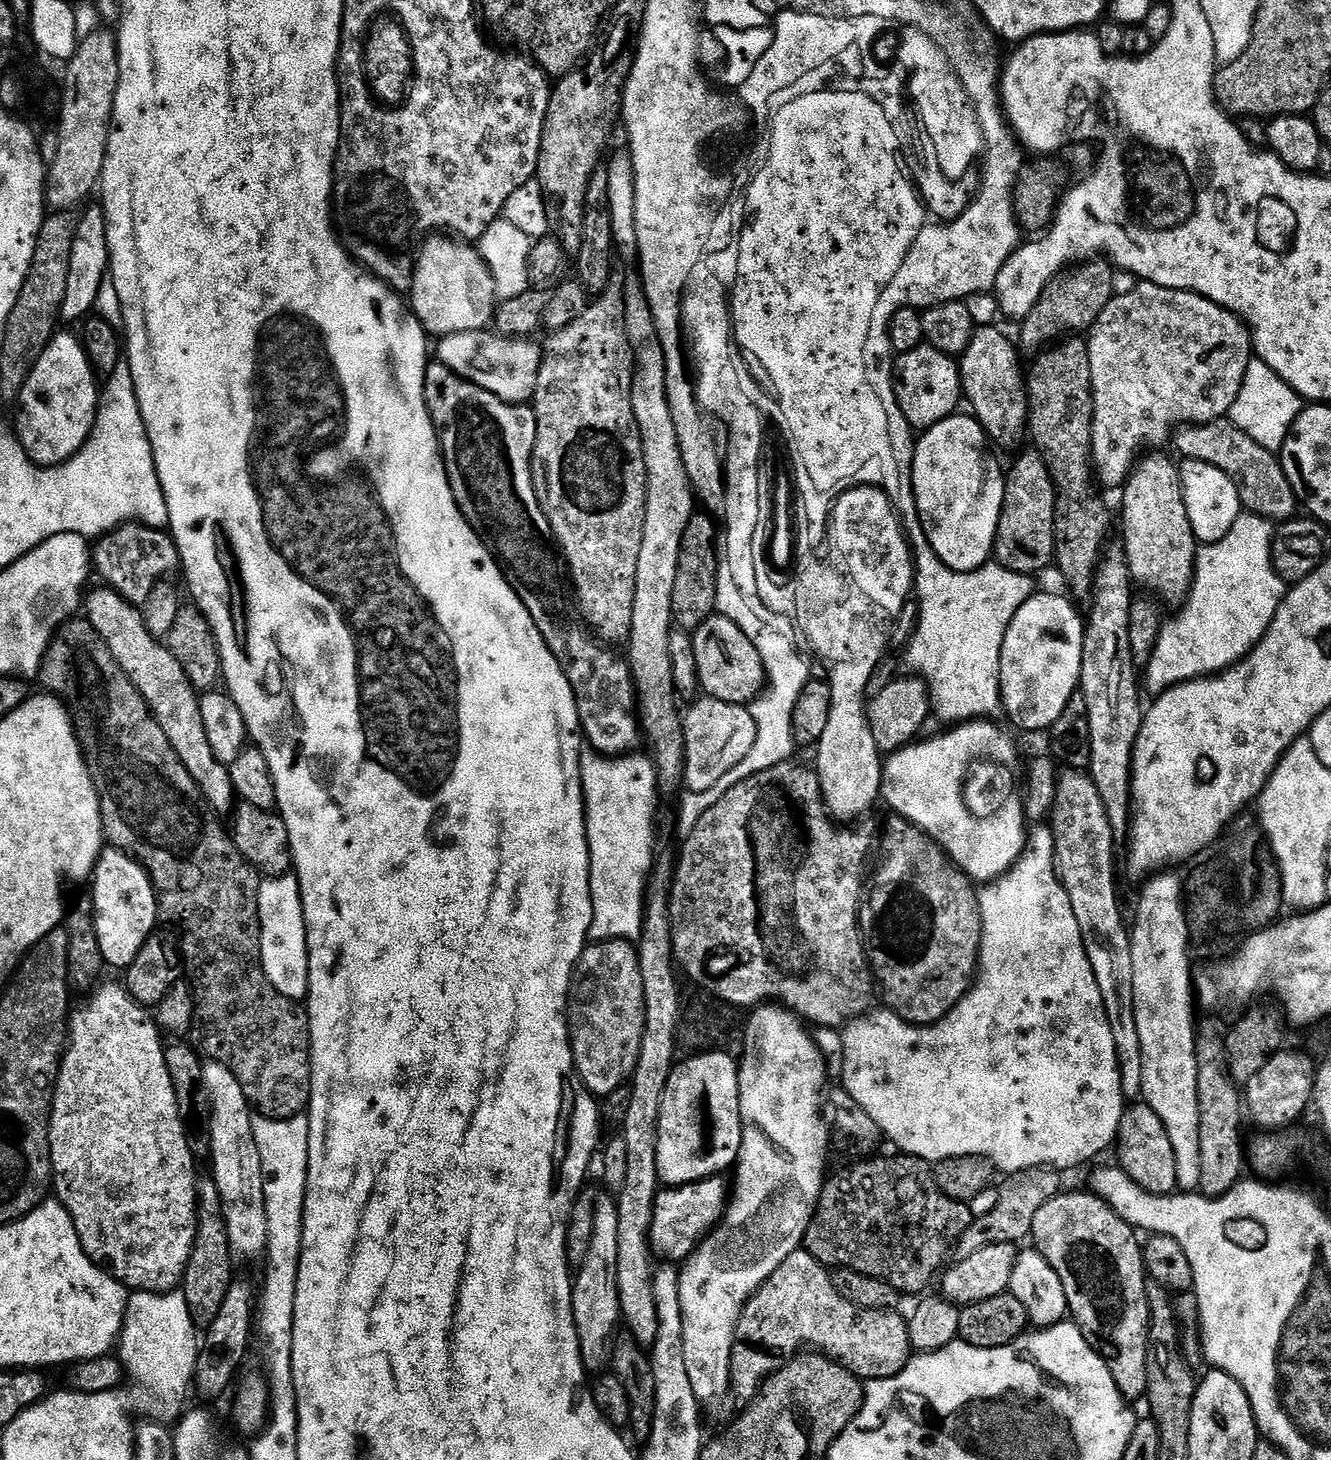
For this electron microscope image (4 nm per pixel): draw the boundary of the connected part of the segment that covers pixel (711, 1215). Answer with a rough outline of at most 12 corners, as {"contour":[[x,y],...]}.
{"contour":[[719,1175],[656,1193],[650,1244],[683,1262],[720,1223]]}

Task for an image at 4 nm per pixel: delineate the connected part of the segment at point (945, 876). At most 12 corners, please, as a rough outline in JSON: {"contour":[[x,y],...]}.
{"contour":[[892,818],[862,892],[887,1007],[934,1024],[978,971],[973,881]]}

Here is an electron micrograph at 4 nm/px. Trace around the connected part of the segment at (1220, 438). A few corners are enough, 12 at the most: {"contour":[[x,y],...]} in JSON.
{"contour":[[1231,420],[1184,426],[1181,457],[1218,466],[1256,516],[1298,501],[1279,459]]}

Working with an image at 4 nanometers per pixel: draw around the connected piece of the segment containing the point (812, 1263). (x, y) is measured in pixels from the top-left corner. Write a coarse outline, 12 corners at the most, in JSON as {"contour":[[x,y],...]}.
{"contour":[[791,1252],[742,1310],[746,1330],[815,1350],[864,1382],[914,1352],[905,1317],[836,1293]]}

